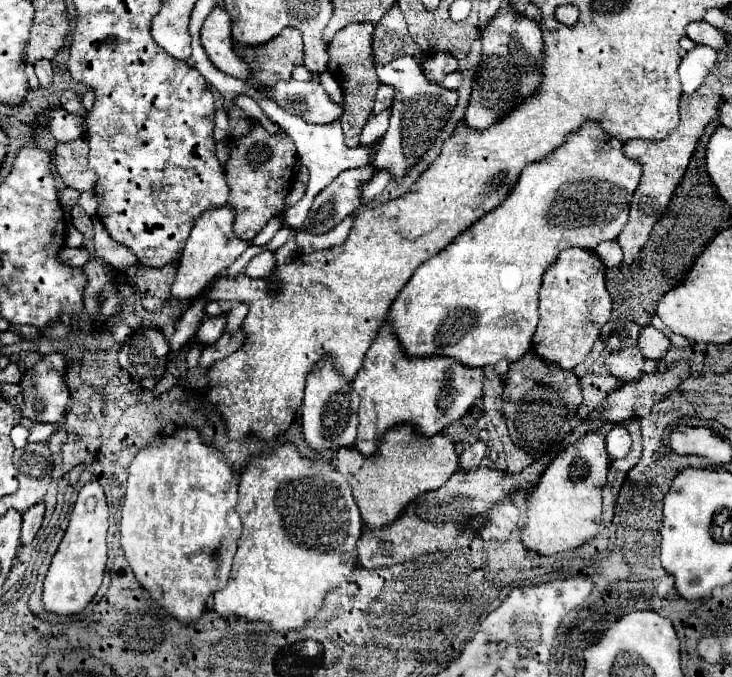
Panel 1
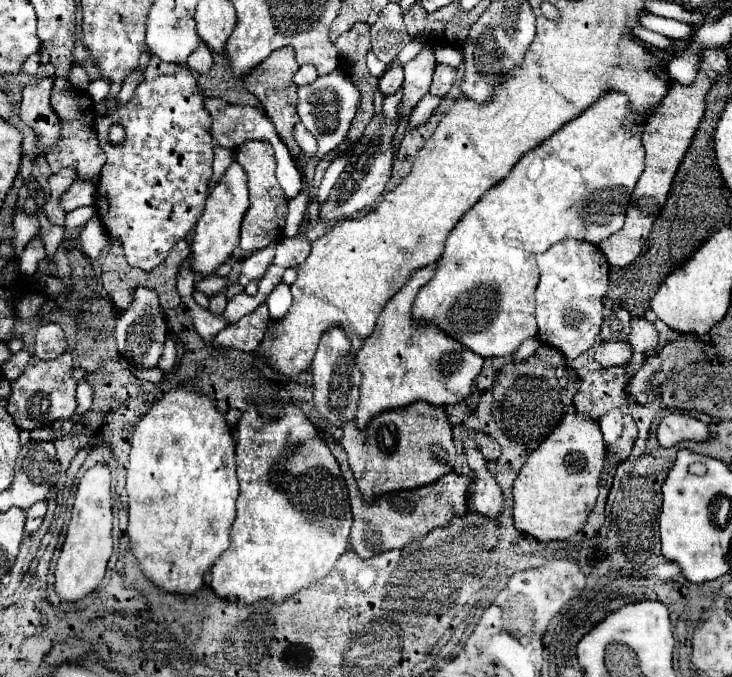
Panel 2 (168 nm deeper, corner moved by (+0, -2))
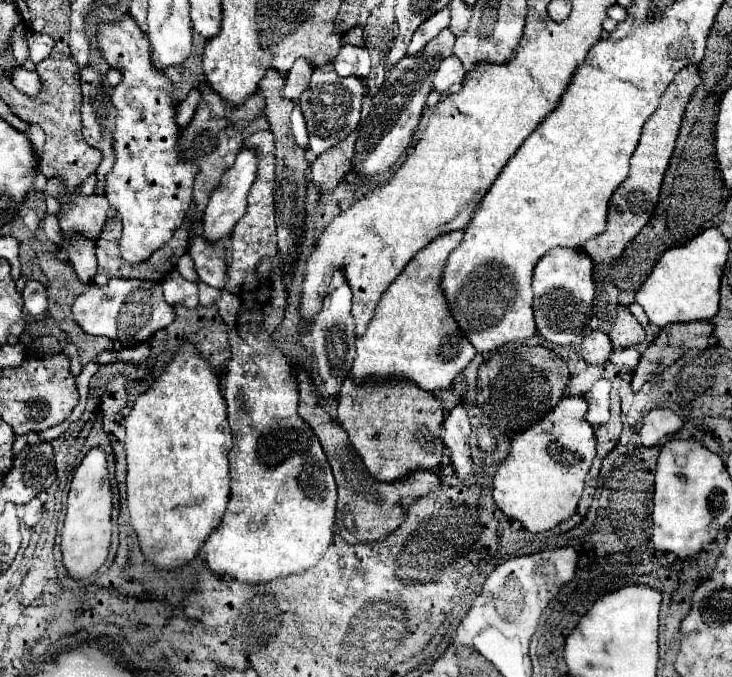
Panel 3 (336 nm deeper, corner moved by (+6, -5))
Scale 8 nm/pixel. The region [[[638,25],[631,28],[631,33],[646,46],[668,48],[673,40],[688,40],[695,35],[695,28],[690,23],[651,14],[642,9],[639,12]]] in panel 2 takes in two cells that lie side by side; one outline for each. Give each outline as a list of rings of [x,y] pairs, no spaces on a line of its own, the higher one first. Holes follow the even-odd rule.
[[[642,9],[642,11],[639,12],[638,23],[644,26],[644,28],[652,30],[652,32],[663,34],[663,36],[667,36],[668,38],[677,41],[687,41],[695,35],[695,28],[690,23],[679,22],[676,19],[657,16],[645,9]]]
[[[640,23],[631,28],[631,33],[648,47],[668,48],[668,46],[673,44],[671,38],[663,36],[663,34],[658,34],[657,32],[652,32],[652,30],[644,28]]]

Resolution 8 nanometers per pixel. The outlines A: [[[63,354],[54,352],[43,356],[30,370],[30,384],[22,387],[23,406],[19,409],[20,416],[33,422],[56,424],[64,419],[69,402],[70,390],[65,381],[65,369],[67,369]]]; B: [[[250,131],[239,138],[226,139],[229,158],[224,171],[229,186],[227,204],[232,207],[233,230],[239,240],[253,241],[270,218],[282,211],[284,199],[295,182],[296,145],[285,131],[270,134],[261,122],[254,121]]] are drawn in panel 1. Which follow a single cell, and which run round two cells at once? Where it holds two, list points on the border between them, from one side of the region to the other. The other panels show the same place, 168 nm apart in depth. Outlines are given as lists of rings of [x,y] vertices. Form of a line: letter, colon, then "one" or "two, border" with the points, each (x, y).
A: one
B: one

